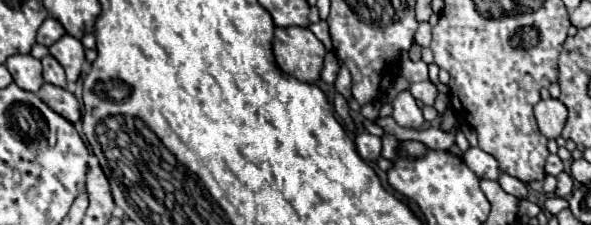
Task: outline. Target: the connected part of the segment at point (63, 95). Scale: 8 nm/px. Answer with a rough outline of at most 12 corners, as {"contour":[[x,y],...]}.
{"contour":[[43,83],[37,97],[71,123],[81,107],[67,89]]}

